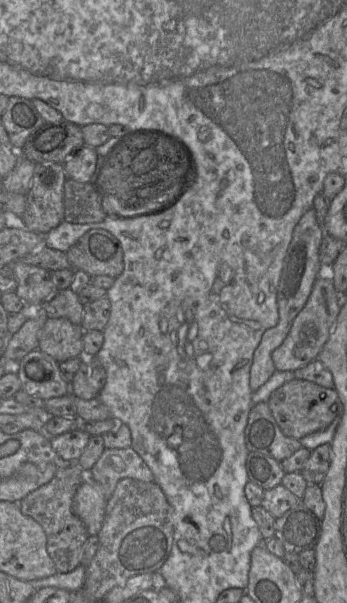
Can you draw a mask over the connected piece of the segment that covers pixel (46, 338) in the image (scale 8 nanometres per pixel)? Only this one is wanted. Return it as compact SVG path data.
M47 318L38 333L38 348L57 362L82 357L83 328L66 318Z

